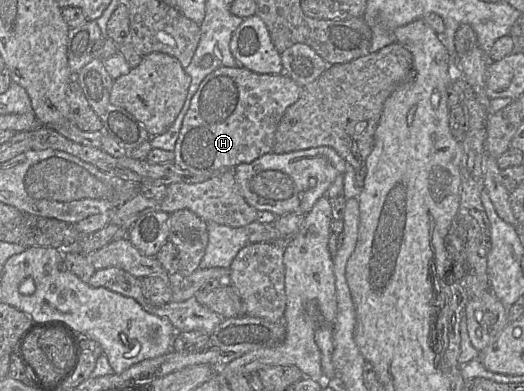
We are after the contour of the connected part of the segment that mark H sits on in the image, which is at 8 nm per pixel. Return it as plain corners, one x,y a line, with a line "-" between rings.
220,67
207,75
193,95
183,119
175,149
174,163
185,170
220,172
251,163
264,154
273,152
275,133
285,111
300,97
302,86
285,73
259,74
239,67

